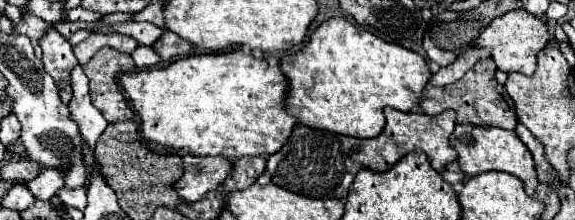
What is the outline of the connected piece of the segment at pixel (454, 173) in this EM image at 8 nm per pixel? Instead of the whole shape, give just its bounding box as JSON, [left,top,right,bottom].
[441,162,467,184]

